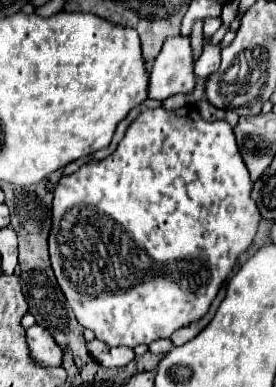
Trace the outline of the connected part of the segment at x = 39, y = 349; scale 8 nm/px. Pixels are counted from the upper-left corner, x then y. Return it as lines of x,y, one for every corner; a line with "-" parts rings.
32,325
26,331
26,343
30,349
30,355
36,365
40,367
62,367
62,349
52,339
52,335
40,327

